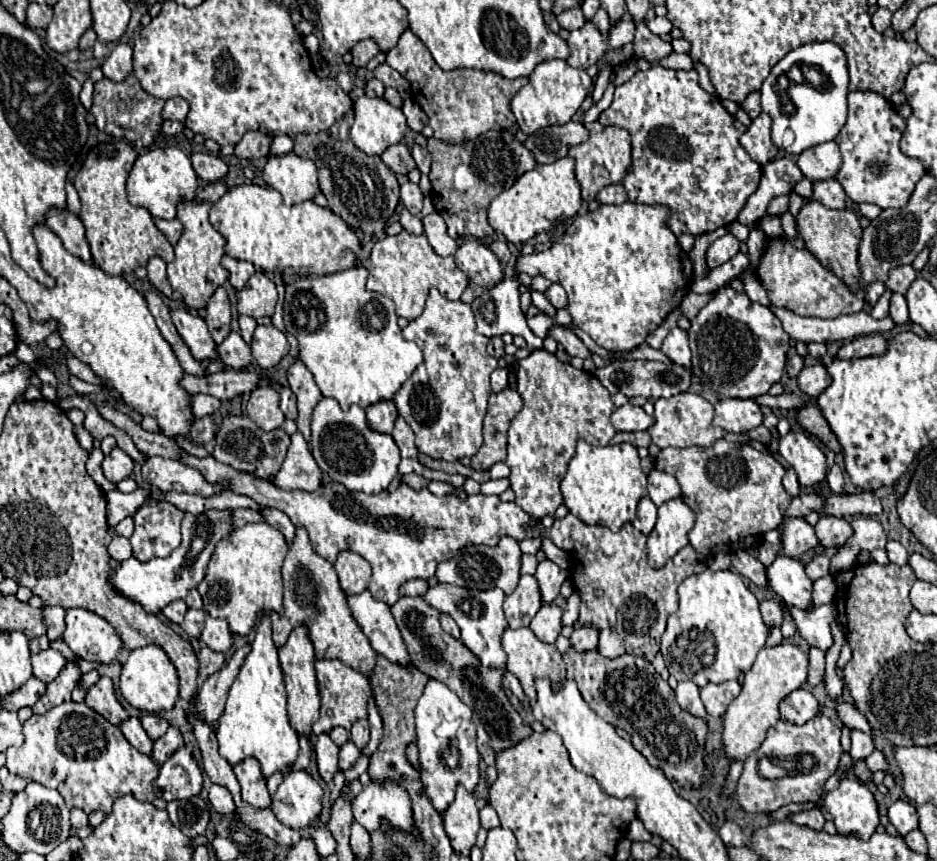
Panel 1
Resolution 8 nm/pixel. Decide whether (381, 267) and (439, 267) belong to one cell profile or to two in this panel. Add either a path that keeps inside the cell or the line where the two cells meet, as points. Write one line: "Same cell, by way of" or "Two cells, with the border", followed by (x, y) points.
Same cell, by way of (409, 268)

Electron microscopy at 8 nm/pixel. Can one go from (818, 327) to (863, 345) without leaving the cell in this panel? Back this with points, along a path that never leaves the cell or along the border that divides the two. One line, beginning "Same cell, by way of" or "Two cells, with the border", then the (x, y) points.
Two cells, with the border (843, 343), (845, 341), (853, 340), (858, 336), (877, 333), (883, 334)

